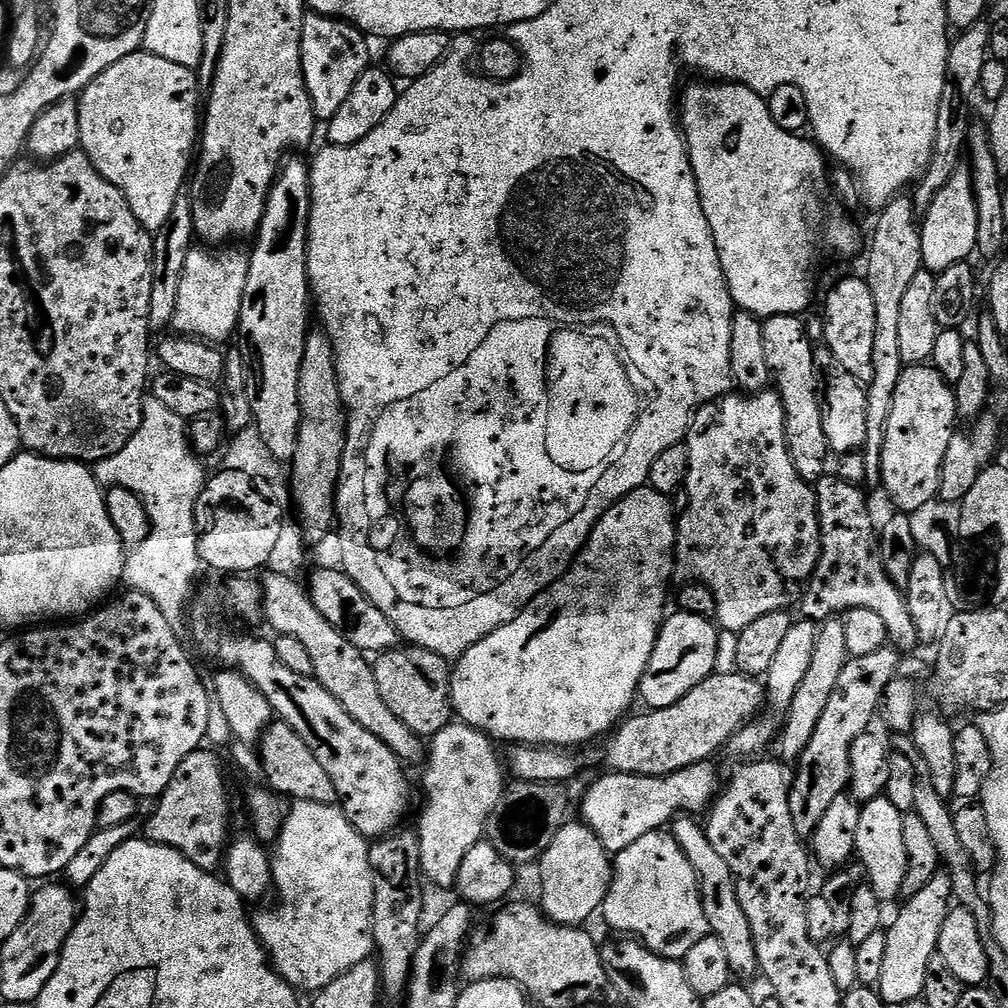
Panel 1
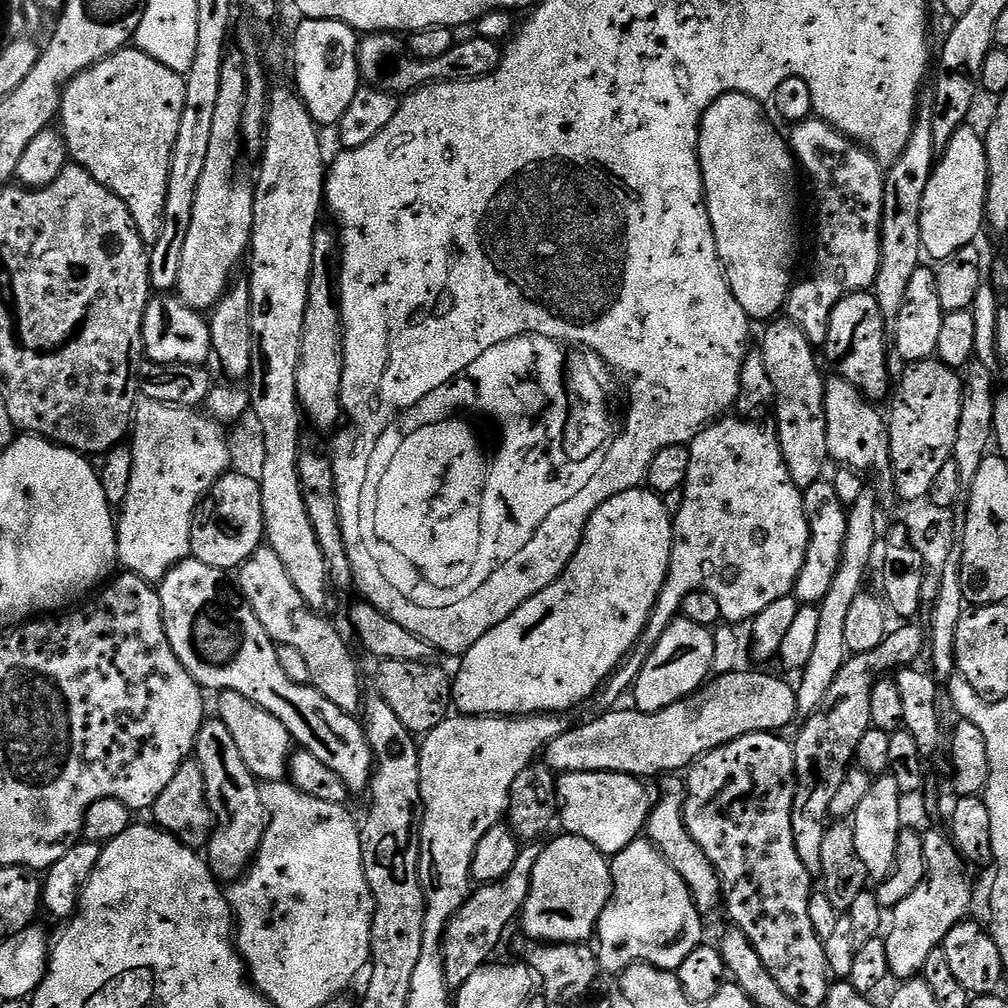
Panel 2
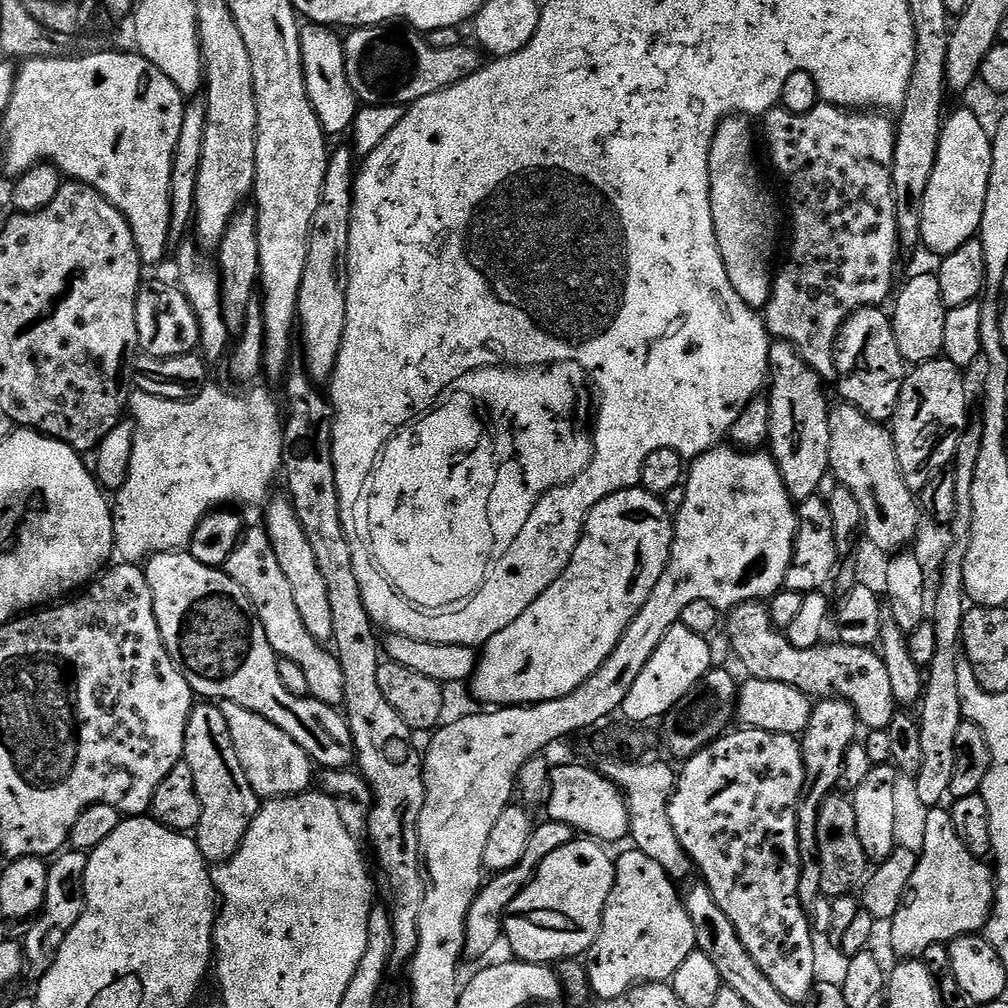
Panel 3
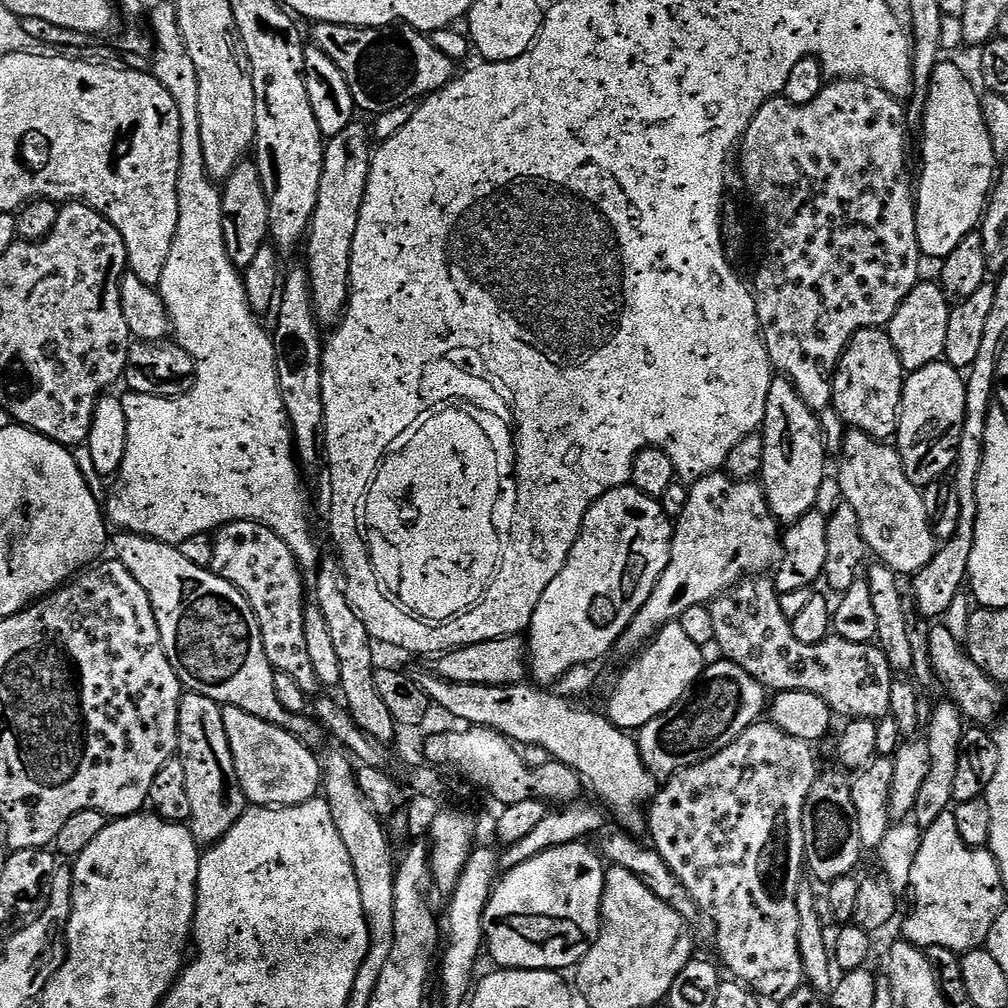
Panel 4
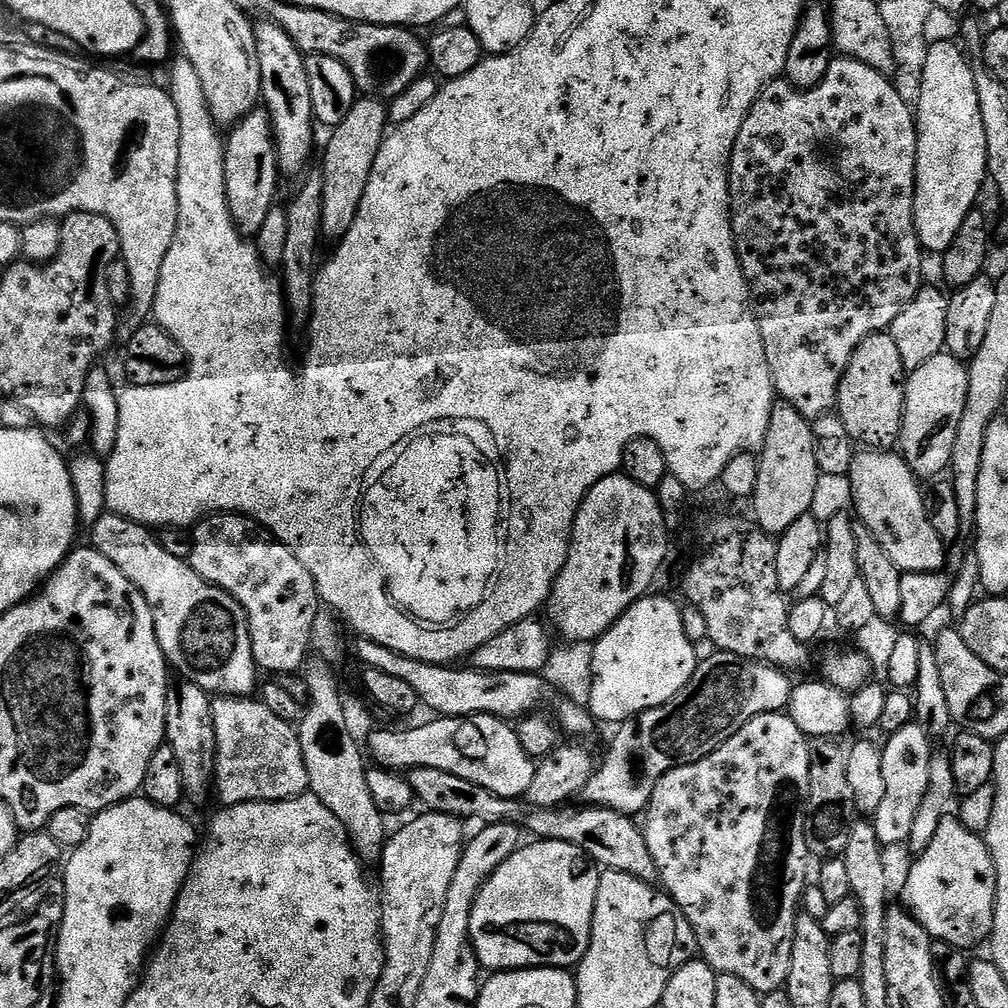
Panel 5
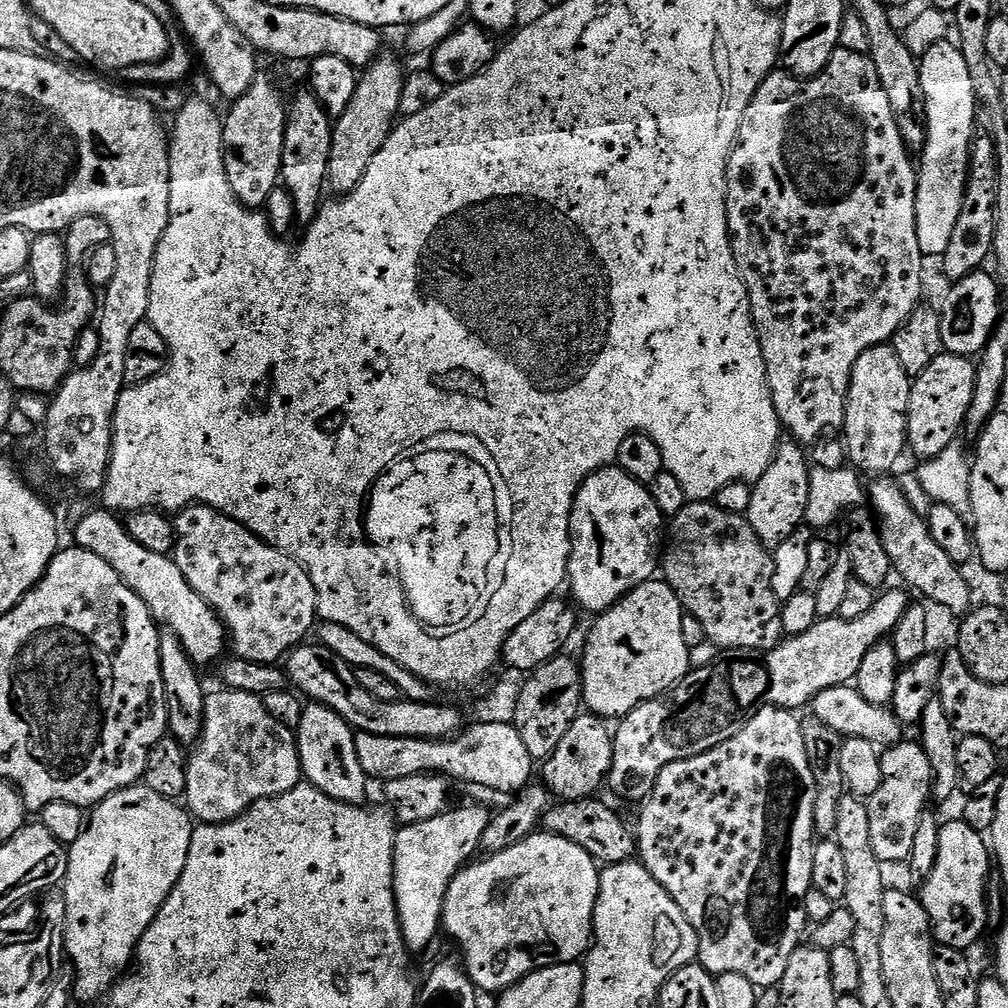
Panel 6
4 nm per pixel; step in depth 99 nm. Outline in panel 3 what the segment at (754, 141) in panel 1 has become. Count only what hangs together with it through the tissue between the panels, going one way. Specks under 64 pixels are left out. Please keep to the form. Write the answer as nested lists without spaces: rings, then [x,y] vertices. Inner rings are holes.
[[[743,115],[727,116],[719,126],[710,146],[708,155],[708,173],[710,174],[710,202],[714,218],[714,234],[718,238],[718,250],[730,278],[730,286],[748,308],[763,309],[772,297],[774,263],[772,255],[776,252],[776,208],[764,189],[764,180],[760,177],[760,168],[756,165],[756,144],[752,141],[752,128]]]

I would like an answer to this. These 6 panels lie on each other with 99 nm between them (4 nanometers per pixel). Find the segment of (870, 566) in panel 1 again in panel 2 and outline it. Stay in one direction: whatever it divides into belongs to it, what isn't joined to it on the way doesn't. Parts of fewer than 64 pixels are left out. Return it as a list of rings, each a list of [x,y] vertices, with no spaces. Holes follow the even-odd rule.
[[[821,478],[814,481],[809,488],[803,489],[806,522],[810,526],[810,542],[806,562],[798,574],[795,597],[804,606],[819,605],[826,598],[826,590],[830,590],[830,582],[842,558],[842,548],[846,542],[848,514],[846,506],[838,498],[838,490],[834,490],[831,479]]]

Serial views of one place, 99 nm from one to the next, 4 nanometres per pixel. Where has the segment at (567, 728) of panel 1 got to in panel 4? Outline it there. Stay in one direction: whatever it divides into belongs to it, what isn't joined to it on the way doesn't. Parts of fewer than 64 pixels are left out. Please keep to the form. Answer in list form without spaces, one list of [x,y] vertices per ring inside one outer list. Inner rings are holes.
[[[631,486],[610,490],[588,507],[566,566],[546,586],[546,594],[542,594],[542,602],[538,602],[526,633],[526,656],[533,681],[544,686],[555,685],[571,668],[595,665],[596,660],[615,649],[618,638],[628,629],[634,614],[642,610],[670,562],[673,531],[674,522],[665,514],[663,503]]]

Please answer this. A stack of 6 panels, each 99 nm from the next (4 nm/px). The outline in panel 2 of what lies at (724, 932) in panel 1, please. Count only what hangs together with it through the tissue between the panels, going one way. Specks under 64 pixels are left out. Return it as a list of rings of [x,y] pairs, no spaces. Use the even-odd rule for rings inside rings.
[[[668,778],[664,782],[664,793],[661,794],[660,800],[658,796],[658,799],[653,803],[652,811],[648,814],[647,839],[651,840],[652,845],[668,859],[670,866],[674,866],[674,870],[678,870],[682,882],[690,890],[696,909],[701,914],[721,911],[722,893],[718,874],[714,870],[710,858],[706,858],[706,850],[702,850],[702,846],[698,846],[698,842],[694,842],[694,838],[690,838],[690,830],[686,830],[686,822],[684,821],[685,781],[680,778]]]

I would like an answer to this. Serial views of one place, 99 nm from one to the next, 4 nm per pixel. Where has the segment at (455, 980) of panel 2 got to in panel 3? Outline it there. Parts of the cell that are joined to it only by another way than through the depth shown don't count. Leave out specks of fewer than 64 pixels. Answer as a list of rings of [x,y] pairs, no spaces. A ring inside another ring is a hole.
[[[545,819],[544,824],[537,823],[533,827],[530,834],[530,842],[526,842],[526,851],[522,853],[522,859],[519,860],[510,870],[505,872],[495,873],[491,877],[492,881],[485,883],[479,894],[474,898],[474,902],[470,906],[468,916],[466,917],[466,942],[464,943],[464,955],[468,958],[480,956],[489,950],[495,941],[501,936],[504,931],[504,915],[510,906],[510,902],[514,902],[514,898],[518,898],[518,894],[523,890],[528,883],[536,875],[536,869],[540,867],[540,861],[544,860],[550,854],[554,854],[554,850],[558,850],[562,846],[566,846],[572,840],[577,839],[578,833],[575,828],[566,826],[557,820]]]

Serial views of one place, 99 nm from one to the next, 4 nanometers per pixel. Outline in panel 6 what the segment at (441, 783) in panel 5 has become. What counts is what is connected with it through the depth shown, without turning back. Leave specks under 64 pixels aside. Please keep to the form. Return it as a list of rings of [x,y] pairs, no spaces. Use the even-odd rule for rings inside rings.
[[[600,798],[553,803],[543,816],[542,828],[551,836],[561,836],[574,842],[574,846],[582,846],[582,850],[586,850],[593,860],[604,866],[633,859],[637,851],[633,833],[624,829],[619,814],[614,809],[607,808]]]

